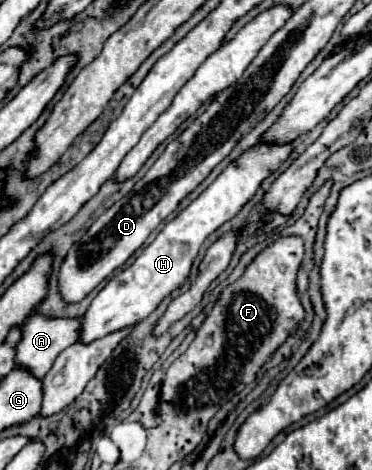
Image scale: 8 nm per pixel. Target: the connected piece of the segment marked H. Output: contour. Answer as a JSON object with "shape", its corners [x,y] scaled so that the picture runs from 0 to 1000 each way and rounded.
{"shape":[[[685,306],[659,328],[648,328],[637,340],[626,340],[594,366],[594,374],[540,409],[540,417],[530,426],[519,426],[460,472],[444,477],[444,485],[363,549],[363,557],[352,566],[341,566],[336,574],[309,583],[282,604],[282,613],[250,634],[250,643],[234,655],[234,664],[223,668],[223,681],[212,694],[212,728],[239,732],[309,702],[358,694],[374,681],[395,677],[449,626],[460,626],[470,613],[481,613],[503,596],[519,549],[530,545],[551,506],[573,489],[583,489],[599,472],[621,468],[653,443],[653,434],[680,421],[702,383],[712,374],[723,374],[734,362],[745,362],[750,349],[777,332],[782,319],[788,319],[788,311],[755,311],[755,319],[691,319],[691,306]]]}

